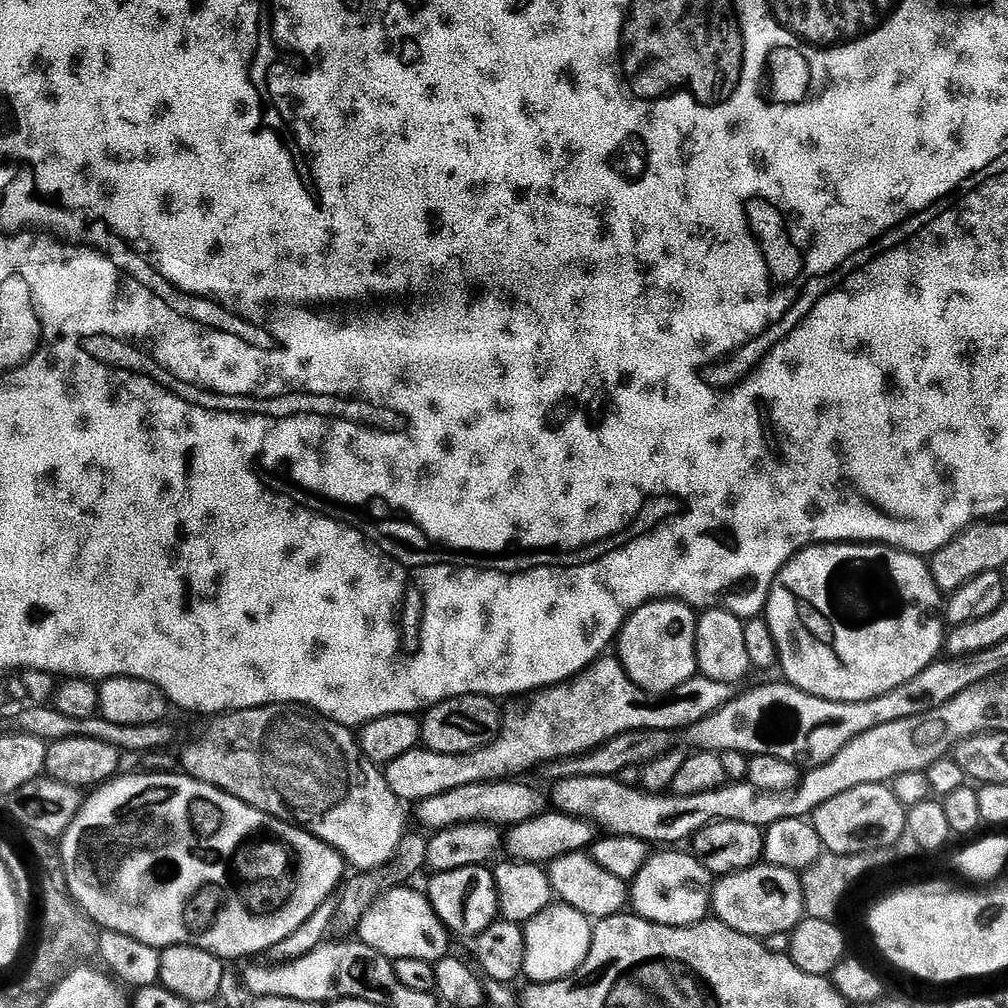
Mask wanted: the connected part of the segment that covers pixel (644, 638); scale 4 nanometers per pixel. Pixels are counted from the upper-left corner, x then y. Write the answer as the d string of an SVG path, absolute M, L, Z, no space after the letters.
M665 598L663 600L649 600L647 604L636 609L625 620L623 627L618 633L614 648L617 648L618 659L624 668L624 673L644 692L650 692L660 698L664 693L672 692L678 686L682 686L693 676L697 675L696 666L696 622L697 613L689 604L680 600Z

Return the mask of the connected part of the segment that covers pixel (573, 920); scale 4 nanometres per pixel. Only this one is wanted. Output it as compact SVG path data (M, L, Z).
M561 902L549 904L523 925L523 975L529 976L527 979L533 984L549 984L555 980L562 980L562 974L573 976L582 965L588 963L593 927L593 921L589 917L572 909L570 905Z

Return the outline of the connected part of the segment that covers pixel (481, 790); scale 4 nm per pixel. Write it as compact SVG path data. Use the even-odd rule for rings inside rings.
M505 778L483 784L458 786L449 792L426 798L415 805L416 816L425 824L425 829L439 830L455 823L491 822L497 826L521 824L530 818L540 816L546 810L546 796L528 784L515 784L515 779ZM545 800L545 804L544 804Z

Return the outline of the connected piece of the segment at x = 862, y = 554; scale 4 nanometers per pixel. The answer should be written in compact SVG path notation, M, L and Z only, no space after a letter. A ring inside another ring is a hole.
M879 542L813 544L812 547L803 548L802 551L797 552L780 569L773 580L772 588L768 592L766 619L770 634L776 643L778 668L779 671L784 671L783 679L787 683L818 698L826 698L834 702L862 702L870 698L878 698L878 694L886 694L886 690L894 690L894 686L902 686L902 682L906 682L910 678L914 678L914 674L926 670L926 666L930 666L932 661L941 655L946 644L946 628L938 615L941 604L942 593L936 587L929 561L923 555L903 552L901 548L889 548L887 544Z

